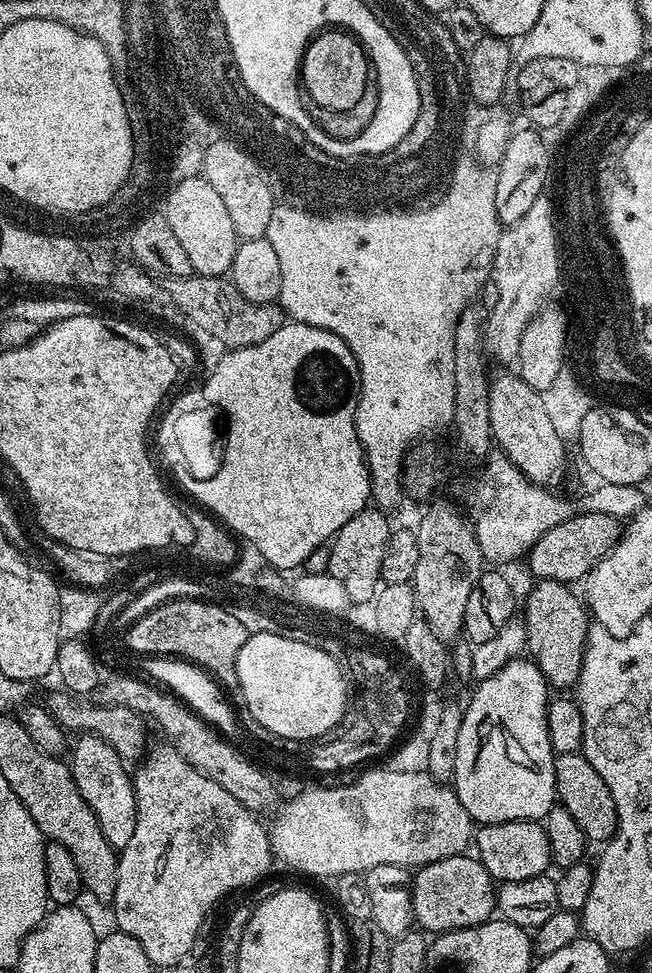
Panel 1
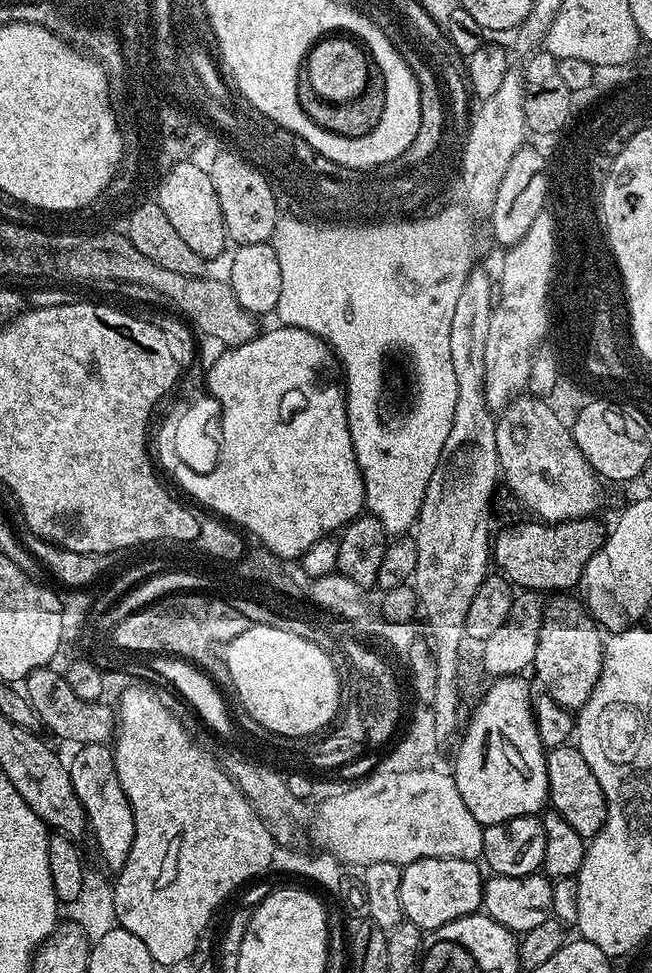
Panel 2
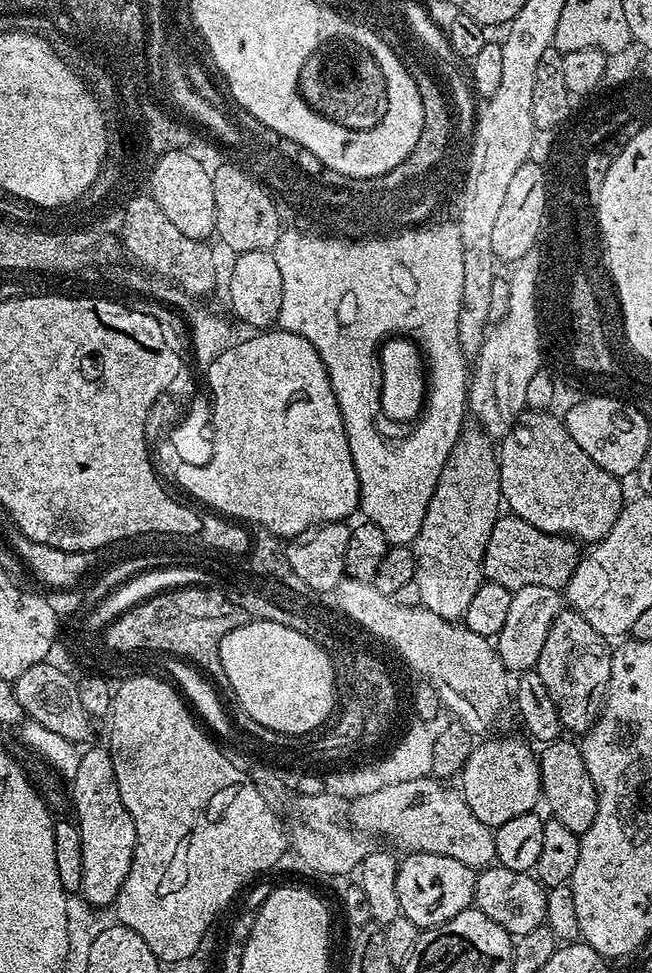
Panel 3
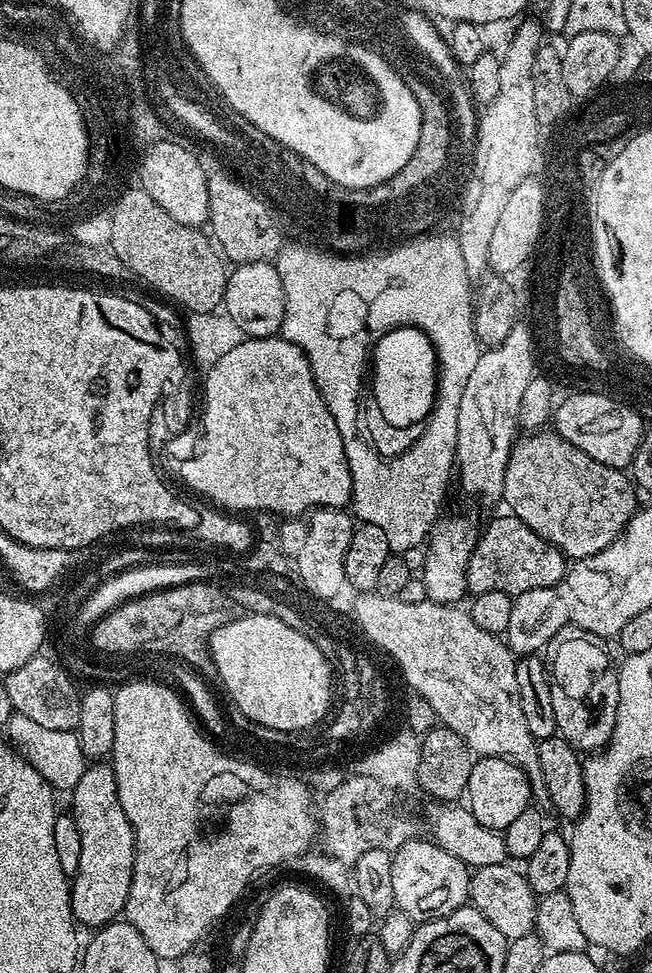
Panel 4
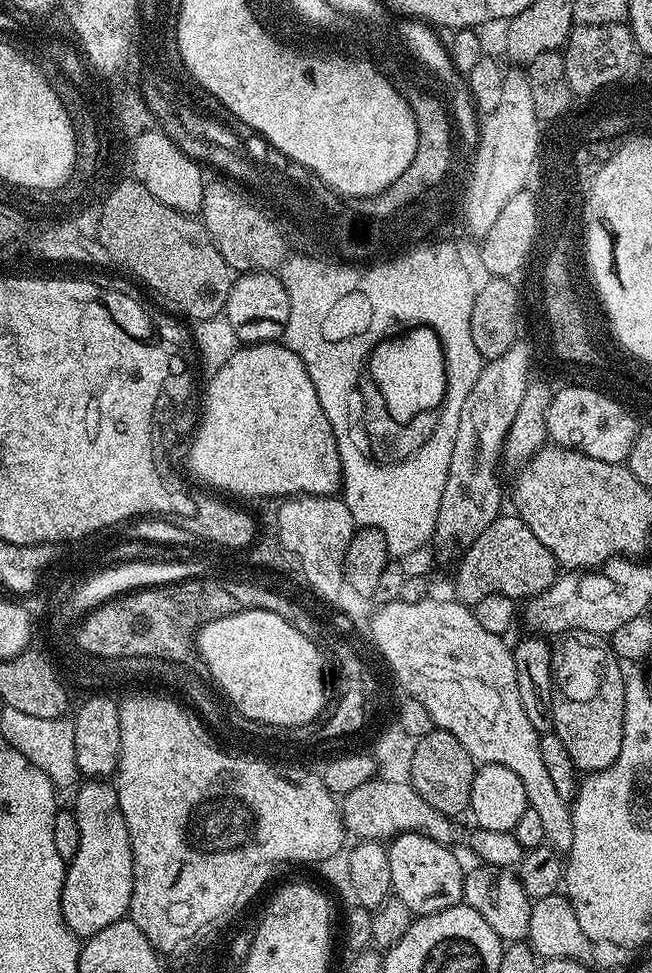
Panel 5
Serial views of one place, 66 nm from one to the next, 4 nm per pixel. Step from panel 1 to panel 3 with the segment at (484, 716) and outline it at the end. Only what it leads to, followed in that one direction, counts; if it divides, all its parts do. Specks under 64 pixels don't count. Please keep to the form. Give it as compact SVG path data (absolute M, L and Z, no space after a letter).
M495 736L475 745L458 776L459 791L474 810L474 818L493 830L502 822L510 822L510 818L518 818L518 814L533 811L542 800L537 753L512 736Z

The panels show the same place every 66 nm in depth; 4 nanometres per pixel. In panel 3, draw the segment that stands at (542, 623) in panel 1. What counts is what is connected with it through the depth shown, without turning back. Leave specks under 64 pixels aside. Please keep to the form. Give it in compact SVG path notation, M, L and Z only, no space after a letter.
M561 610L546 634L542 654L538 658L535 672L542 678L542 686L554 698L554 706L565 729L587 734L596 724L596 718L608 695L608 683L612 673L612 652L609 641L582 614Z

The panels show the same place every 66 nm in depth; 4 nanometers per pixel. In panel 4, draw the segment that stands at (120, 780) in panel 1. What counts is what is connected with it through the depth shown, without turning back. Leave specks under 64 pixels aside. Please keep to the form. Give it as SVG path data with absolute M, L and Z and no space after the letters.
M89 763L78 786L70 793L70 800L70 815L78 826L78 834L82 834L78 870L70 880L72 919L77 925L99 930L117 919L126 906L134 870L136 834L126 818L126 810L122 810L122 802L118 802L118 782L111 763Z

